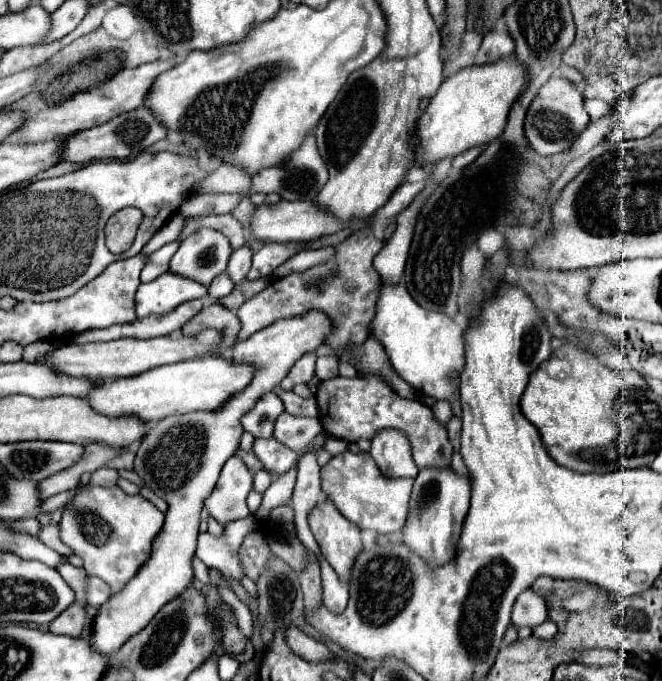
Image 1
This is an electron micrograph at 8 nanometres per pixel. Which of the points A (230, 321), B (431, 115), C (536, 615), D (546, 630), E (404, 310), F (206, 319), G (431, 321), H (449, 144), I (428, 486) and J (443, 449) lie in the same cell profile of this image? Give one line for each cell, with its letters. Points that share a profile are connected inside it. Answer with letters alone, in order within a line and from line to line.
A F
B H
C
D
E G
I
J

